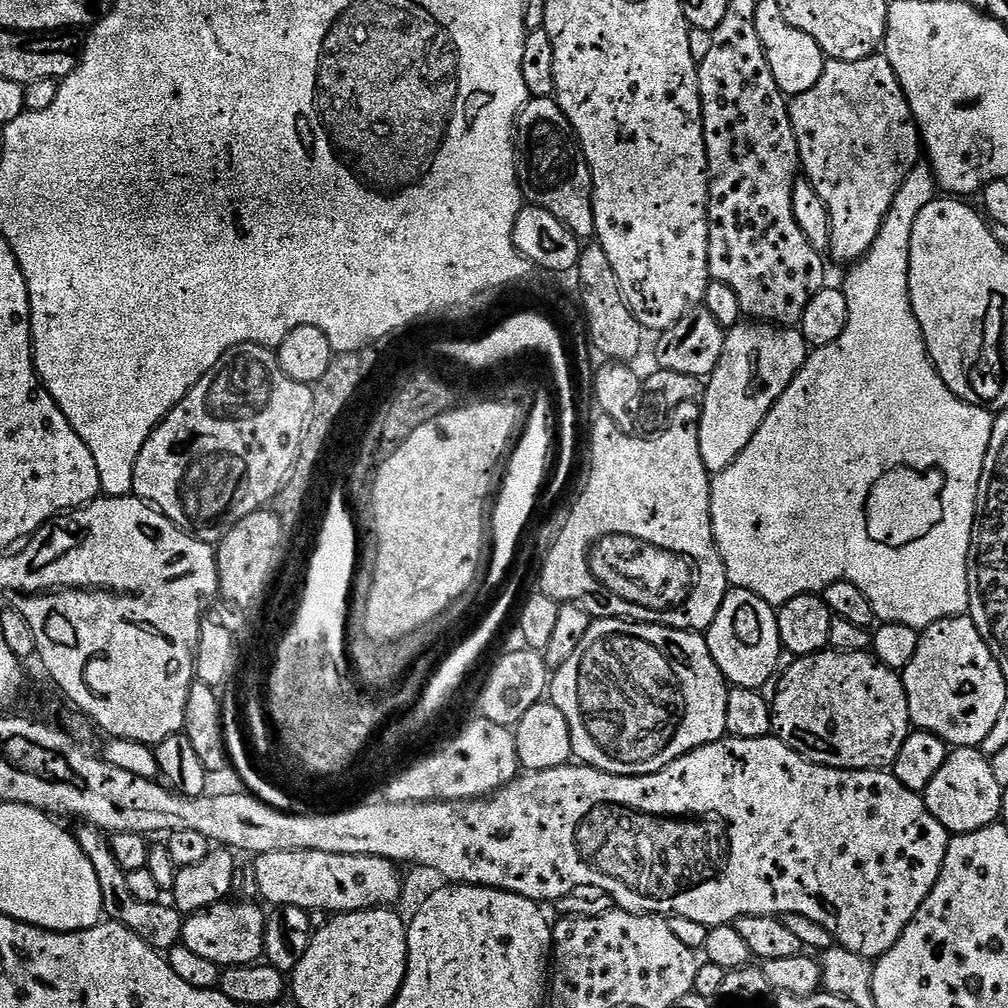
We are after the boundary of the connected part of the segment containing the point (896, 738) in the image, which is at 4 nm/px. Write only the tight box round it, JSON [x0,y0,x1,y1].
[771,650,913,770]

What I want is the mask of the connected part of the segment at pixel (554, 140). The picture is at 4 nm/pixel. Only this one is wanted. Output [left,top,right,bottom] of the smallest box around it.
[514,99,595,242]

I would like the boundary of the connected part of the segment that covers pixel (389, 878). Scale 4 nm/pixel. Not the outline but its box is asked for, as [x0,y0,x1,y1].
[256,852,404,914]

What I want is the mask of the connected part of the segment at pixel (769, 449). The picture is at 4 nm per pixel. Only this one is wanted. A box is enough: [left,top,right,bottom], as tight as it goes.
[711,162,993,630]

